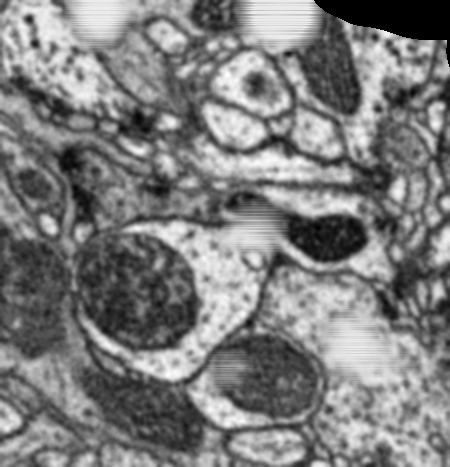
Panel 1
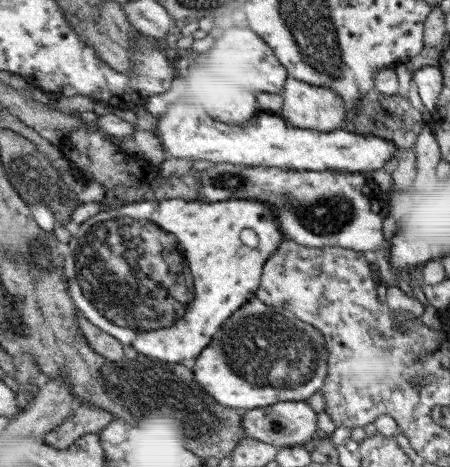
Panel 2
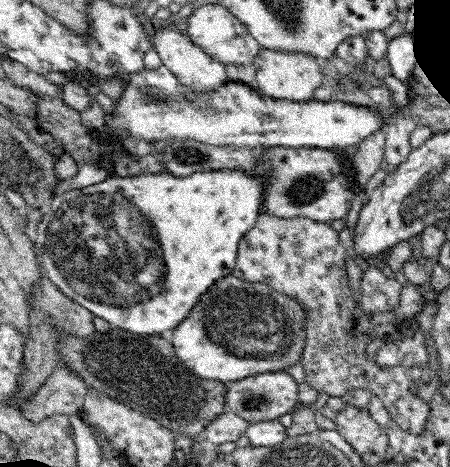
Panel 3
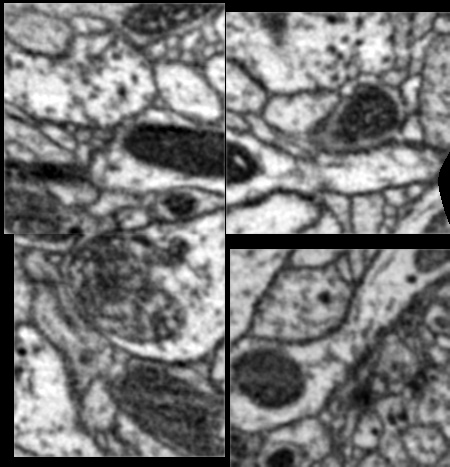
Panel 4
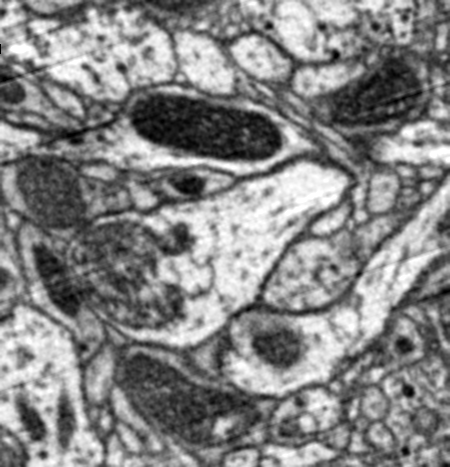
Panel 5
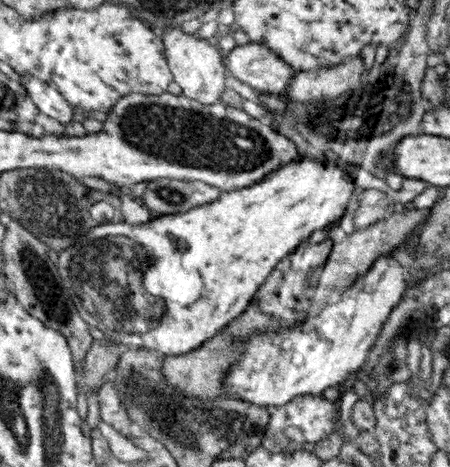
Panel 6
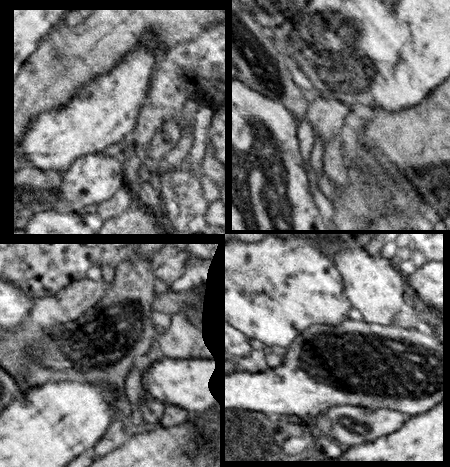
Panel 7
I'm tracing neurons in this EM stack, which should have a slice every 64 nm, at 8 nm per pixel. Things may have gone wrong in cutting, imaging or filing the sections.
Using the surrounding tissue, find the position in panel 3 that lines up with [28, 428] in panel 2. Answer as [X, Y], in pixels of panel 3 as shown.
[4, 405]

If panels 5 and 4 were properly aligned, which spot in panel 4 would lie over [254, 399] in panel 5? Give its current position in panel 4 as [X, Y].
[249, 430]

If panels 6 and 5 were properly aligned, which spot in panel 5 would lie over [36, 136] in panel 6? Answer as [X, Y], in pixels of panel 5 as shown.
[43, 128]

